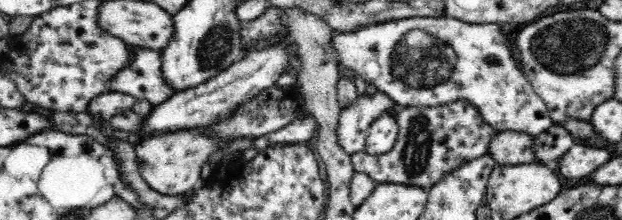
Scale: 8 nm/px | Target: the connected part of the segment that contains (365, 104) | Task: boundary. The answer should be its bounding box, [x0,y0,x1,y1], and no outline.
[337,90,400,155]

